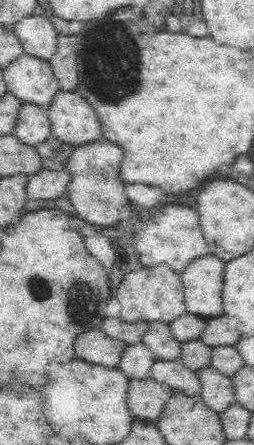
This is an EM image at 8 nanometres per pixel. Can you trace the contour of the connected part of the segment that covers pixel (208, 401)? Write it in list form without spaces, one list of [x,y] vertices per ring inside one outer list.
[[[208,366],[194,370],[200,380],[199,399],[214,412],[222,412],[235,400],[229,377]]]

